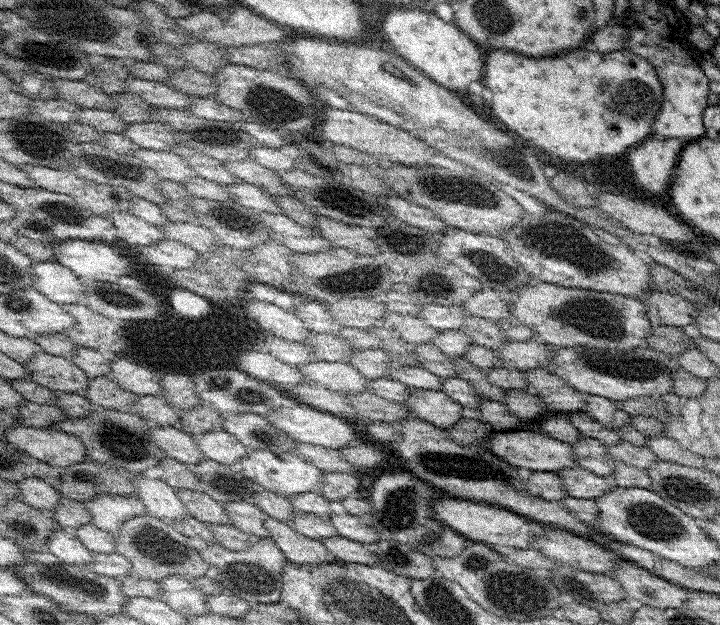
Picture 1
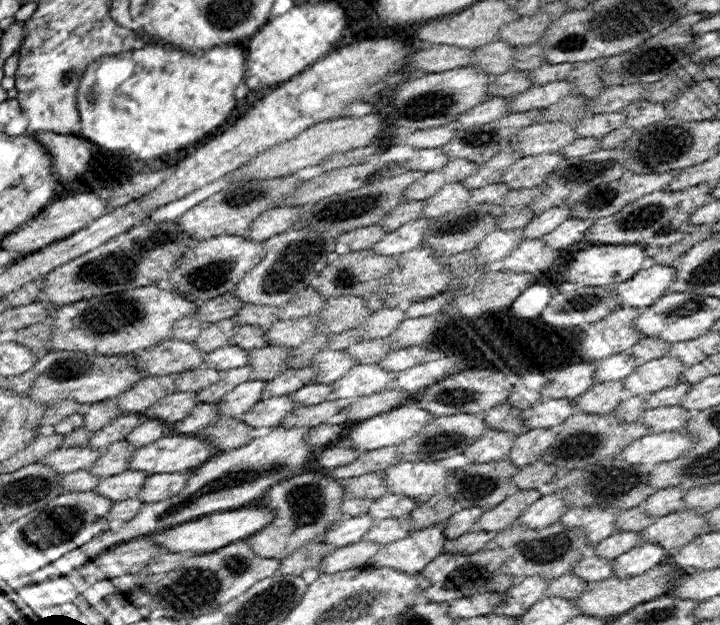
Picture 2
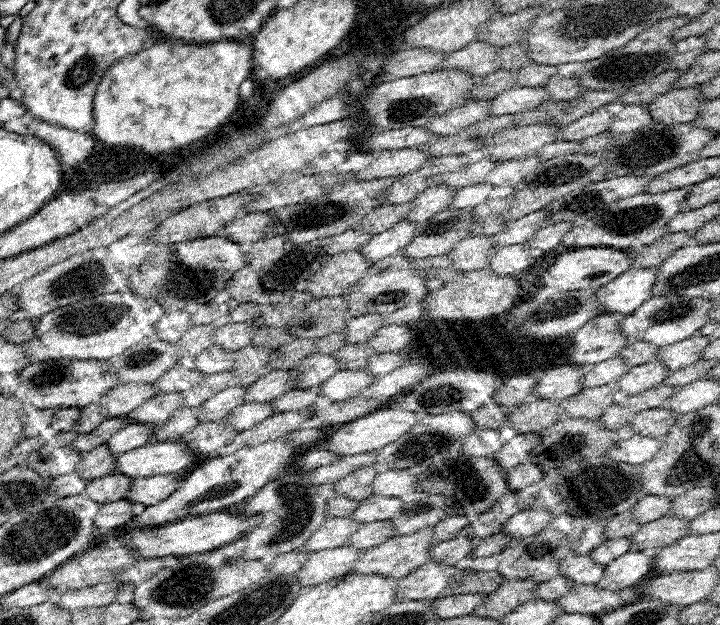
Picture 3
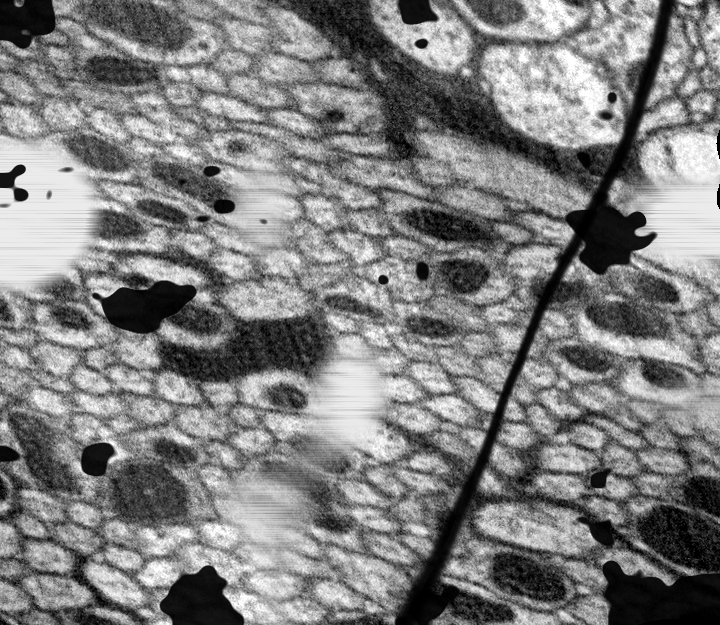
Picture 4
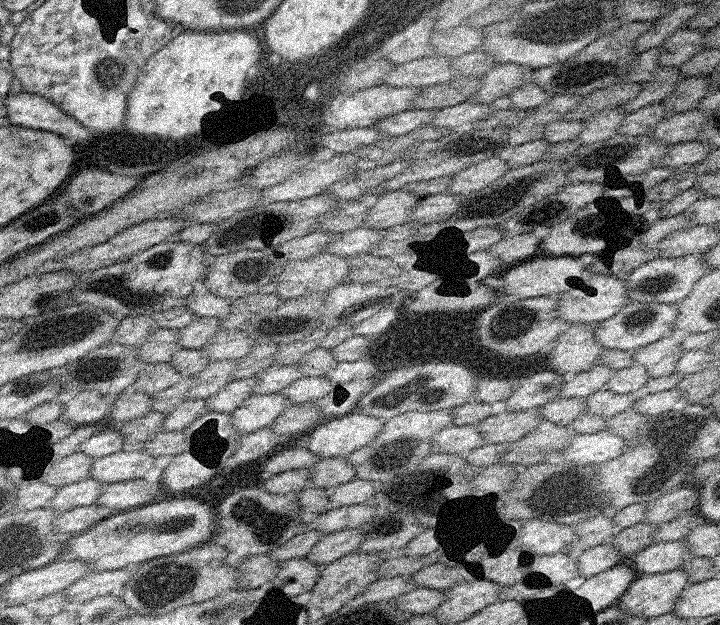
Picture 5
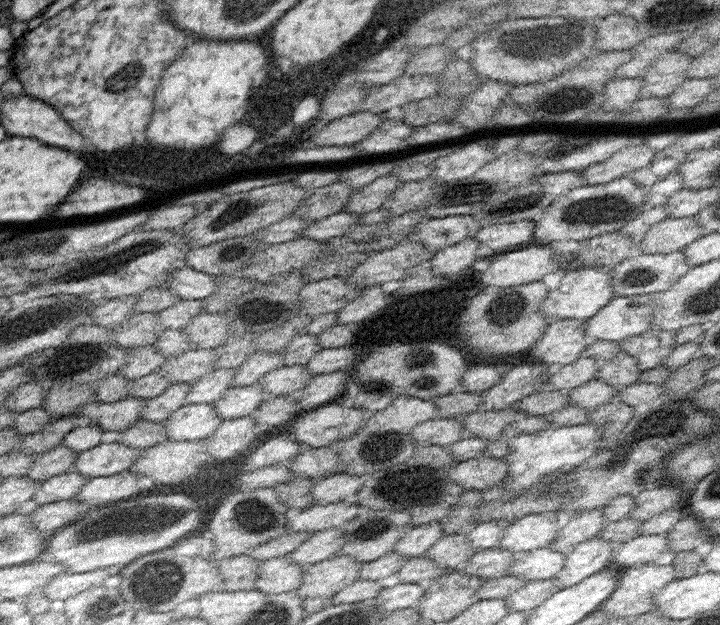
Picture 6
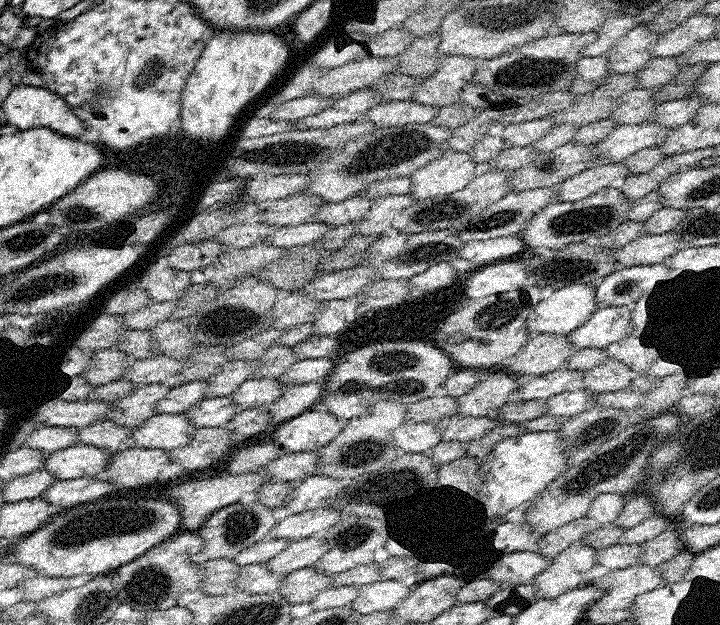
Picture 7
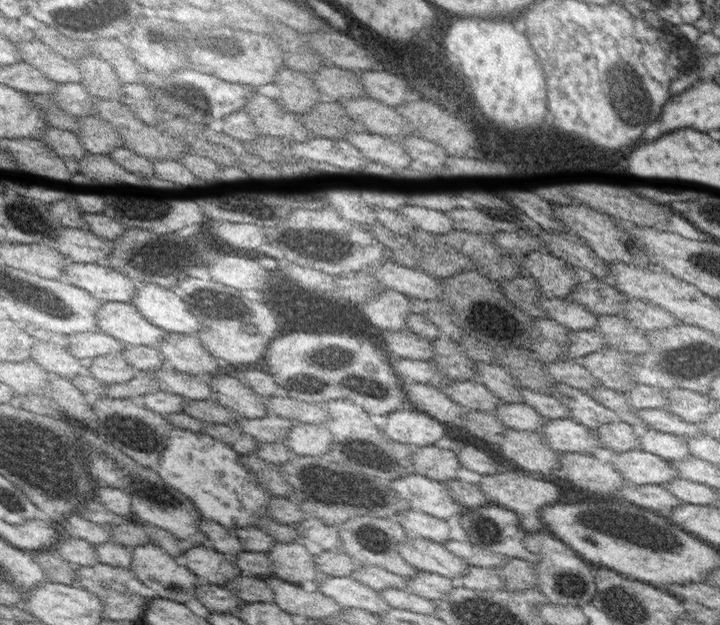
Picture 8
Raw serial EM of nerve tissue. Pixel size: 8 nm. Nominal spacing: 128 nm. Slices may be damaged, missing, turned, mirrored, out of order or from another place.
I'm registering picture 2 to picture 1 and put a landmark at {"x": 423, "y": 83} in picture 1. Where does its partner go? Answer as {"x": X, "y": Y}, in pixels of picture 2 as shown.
{"x": 296, "y": 83}

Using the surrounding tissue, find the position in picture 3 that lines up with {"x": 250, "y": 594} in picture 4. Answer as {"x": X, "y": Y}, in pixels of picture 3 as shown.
{"x": 486, "y": 588}

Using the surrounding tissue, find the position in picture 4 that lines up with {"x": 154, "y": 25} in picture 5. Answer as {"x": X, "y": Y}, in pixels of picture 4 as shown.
{"x": 582, "y": 31}

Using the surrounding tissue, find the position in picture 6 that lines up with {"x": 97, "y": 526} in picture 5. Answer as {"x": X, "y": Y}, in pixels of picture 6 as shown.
{"x": 96, "y": 519}

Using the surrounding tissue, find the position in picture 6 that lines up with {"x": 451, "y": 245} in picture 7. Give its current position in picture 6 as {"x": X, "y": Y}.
{"x": 455, "y": 233}

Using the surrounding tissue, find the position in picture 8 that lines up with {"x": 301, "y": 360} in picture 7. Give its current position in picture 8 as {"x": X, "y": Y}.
{"x": 408, "y": 355}

